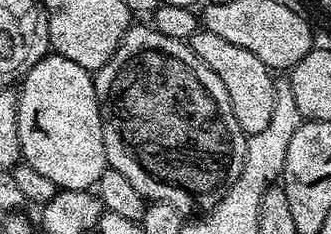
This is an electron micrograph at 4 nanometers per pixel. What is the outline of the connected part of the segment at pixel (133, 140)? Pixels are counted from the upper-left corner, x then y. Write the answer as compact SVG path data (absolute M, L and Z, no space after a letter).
M132 25L125 33L121 45L109 57L109 61L100 71L94 72L95 92L99 102L99 112L101 113L101 125L103 126L103 140L105 141L105 153L107 154L107 166L117 169L117 173L122 173L130 183L148 201L169 201L173 209L177 209L185 217L195 217L200 213L212 211L225 197L229 185L237 181L237 173L241 173L241 165L245 157L245 145L247 136L244 135L241 125L237 125L237 117L233 117L233 105L229 105L229 93L225 93L225 85L221 85L217 73L209 69L191 52L190 46L181 41L173 41L173 37L165 37L165 33L157 33L154 26L139 27Z

